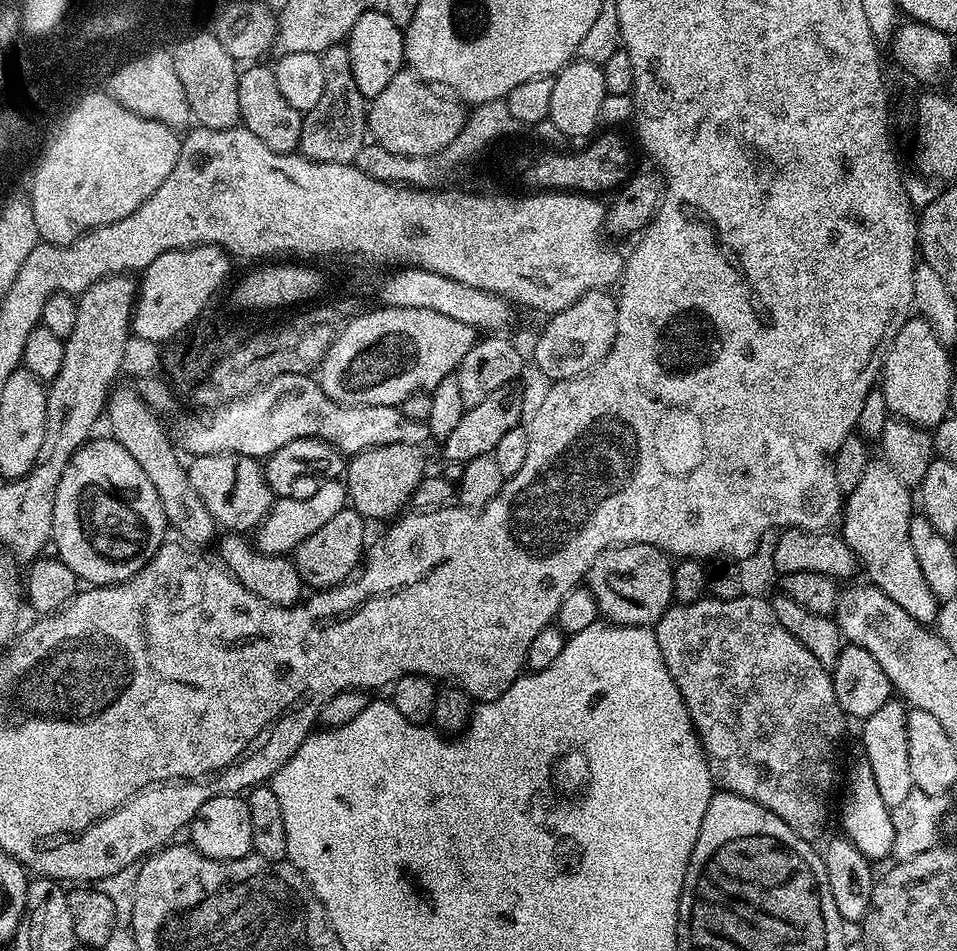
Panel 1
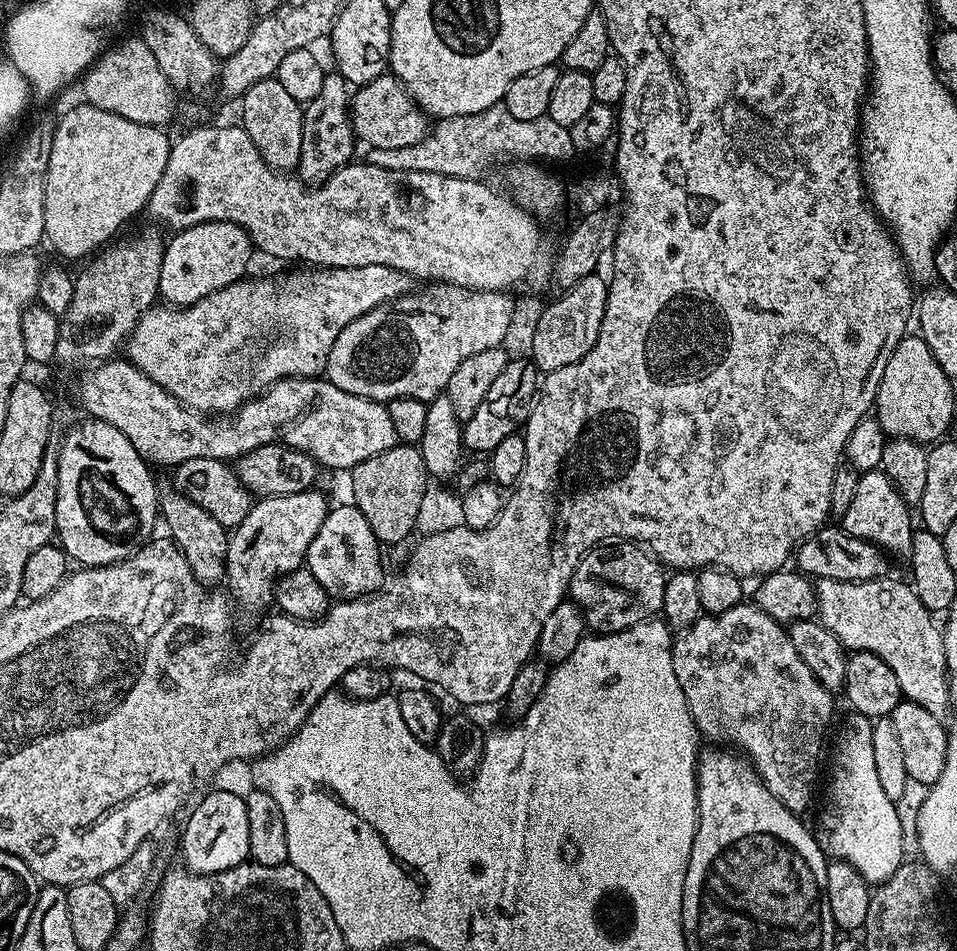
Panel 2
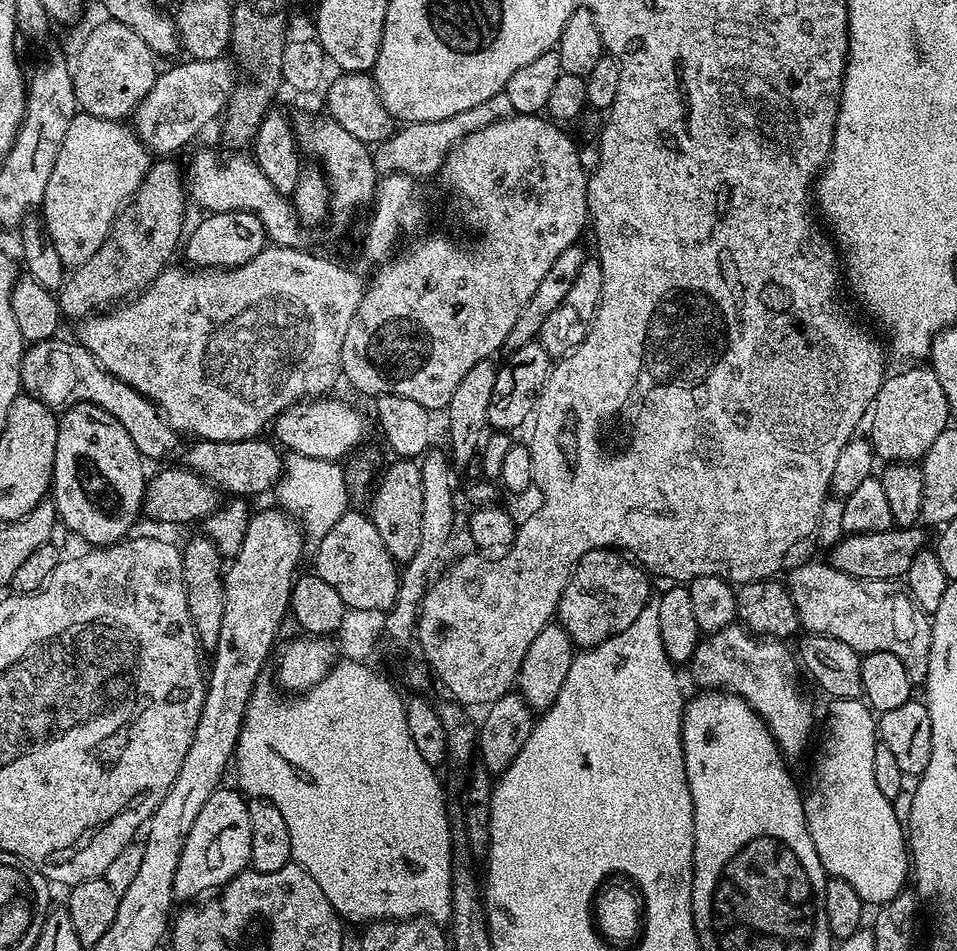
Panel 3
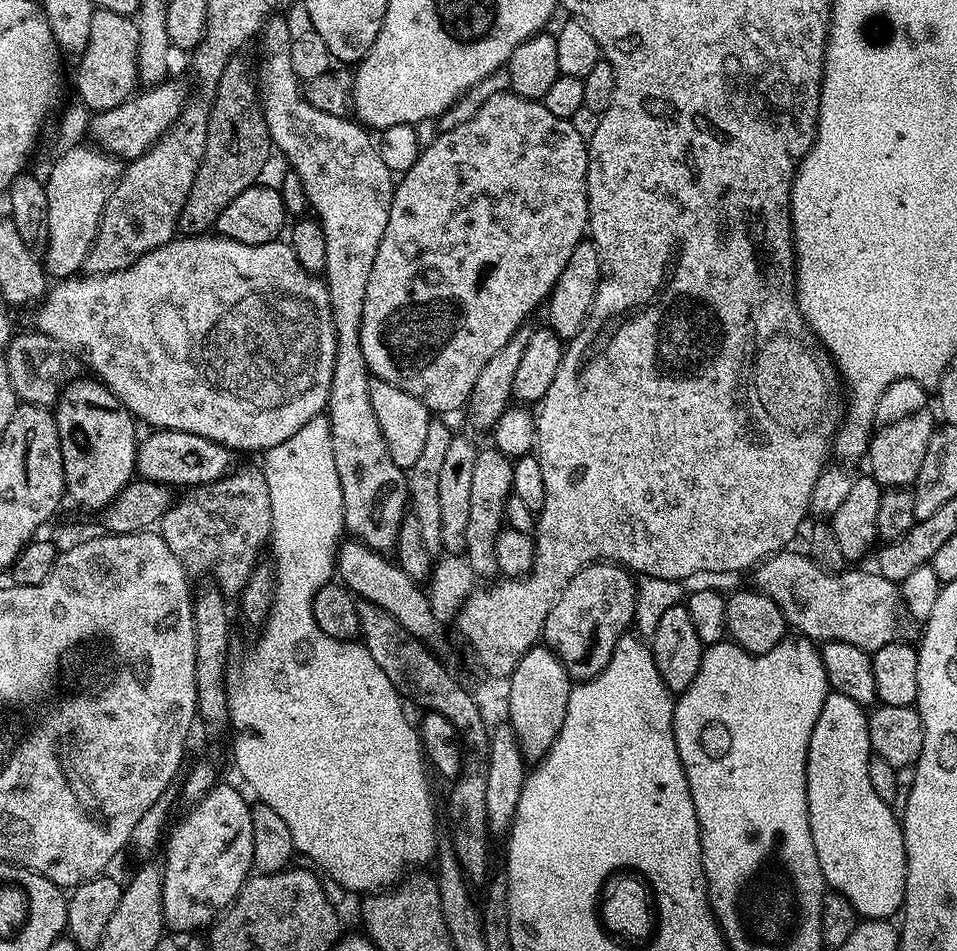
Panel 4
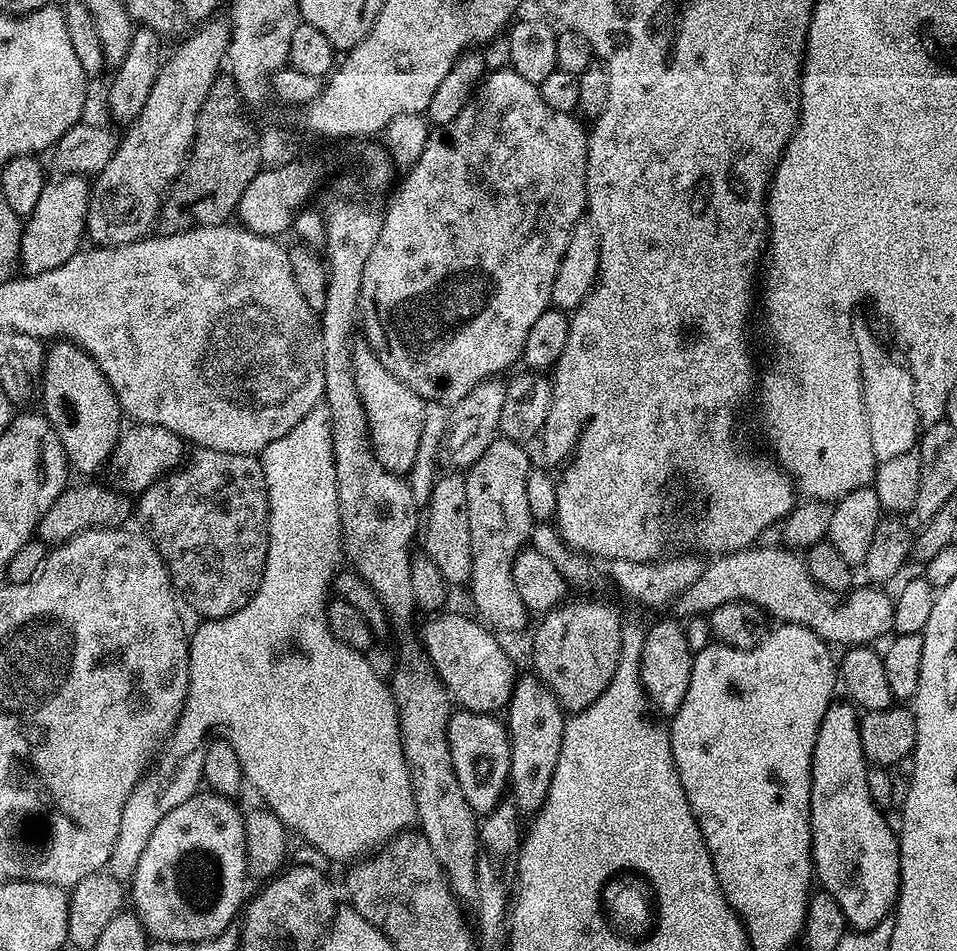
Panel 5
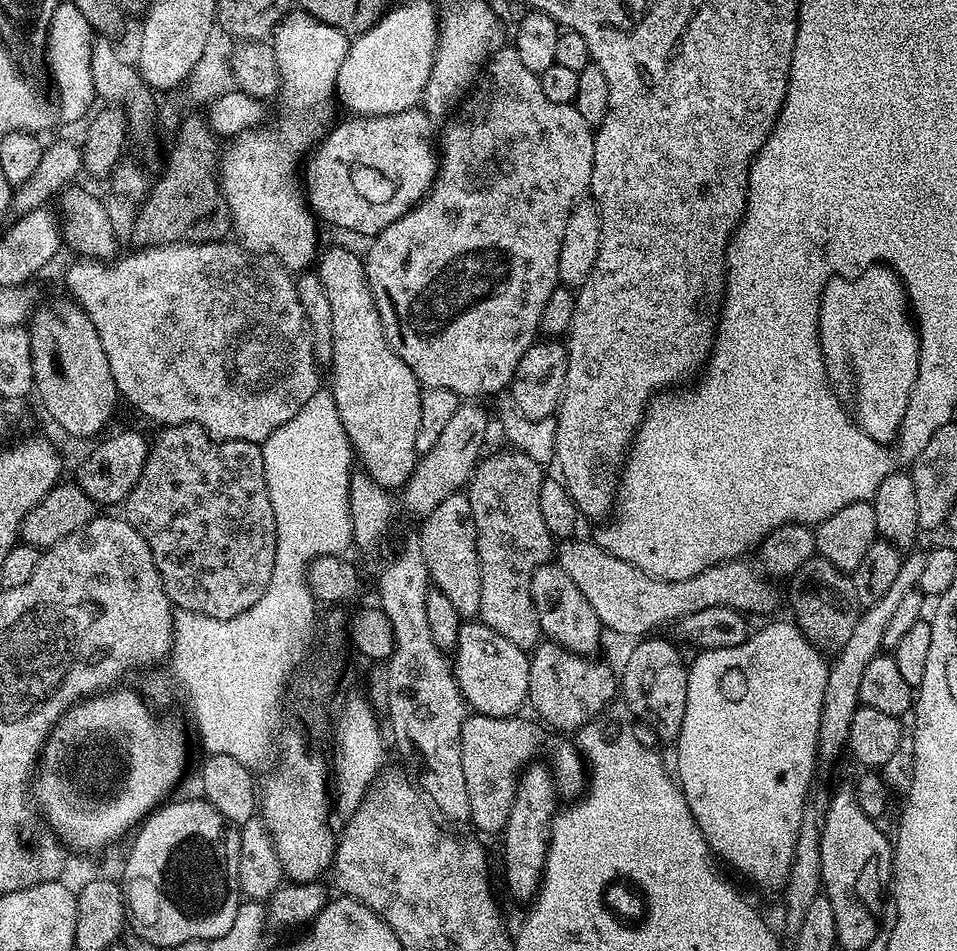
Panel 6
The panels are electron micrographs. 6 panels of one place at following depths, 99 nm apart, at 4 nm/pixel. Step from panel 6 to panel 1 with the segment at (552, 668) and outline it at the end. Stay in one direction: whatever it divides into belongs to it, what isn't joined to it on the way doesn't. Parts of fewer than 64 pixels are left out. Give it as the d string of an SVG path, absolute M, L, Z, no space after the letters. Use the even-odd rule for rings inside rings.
M614 544L602 550L590 566L586 577L586 587L594 594L598 602L601 617L609 624L621 624L627 628L646 628L655 626L664 617L667 608L672 607L672 570L674 564L668 553L655 548L652 544Z

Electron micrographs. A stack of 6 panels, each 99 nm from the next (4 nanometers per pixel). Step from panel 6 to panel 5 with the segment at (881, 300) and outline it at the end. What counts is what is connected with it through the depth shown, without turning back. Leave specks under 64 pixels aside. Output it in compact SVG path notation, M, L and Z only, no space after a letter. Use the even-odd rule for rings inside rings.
M868 332L859 333L856 347L860 349L860 380L864 383L864 407L868 410L872 453L877 462L890 462L890 458L898 458L898 454L913 451L922 432L916 409L916 382L913 373L880 345L878 337Z

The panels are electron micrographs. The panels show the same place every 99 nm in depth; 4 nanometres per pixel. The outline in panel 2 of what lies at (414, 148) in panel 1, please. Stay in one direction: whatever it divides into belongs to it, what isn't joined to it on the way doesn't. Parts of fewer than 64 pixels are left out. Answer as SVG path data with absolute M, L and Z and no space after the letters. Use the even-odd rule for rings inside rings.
M385 74L355 89L352 96L352 128L357 141L369 149L393 150L412 146L430 132L430 120L423 108L416 105L412 95L404 88L398 77Z

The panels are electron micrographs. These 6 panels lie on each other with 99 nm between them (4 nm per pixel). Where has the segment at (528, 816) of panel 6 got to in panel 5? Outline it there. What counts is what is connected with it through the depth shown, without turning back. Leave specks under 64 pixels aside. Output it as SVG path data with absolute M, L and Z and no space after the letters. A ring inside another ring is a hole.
M521 675L512 687L512 697L506 709L508 739L512 741L508 783L510 799L517 809L524 814L535 814L546 800L558 766L558 754L562 754L566 713L560 707L558 698L554 698L552 691L536 675L527 675Z

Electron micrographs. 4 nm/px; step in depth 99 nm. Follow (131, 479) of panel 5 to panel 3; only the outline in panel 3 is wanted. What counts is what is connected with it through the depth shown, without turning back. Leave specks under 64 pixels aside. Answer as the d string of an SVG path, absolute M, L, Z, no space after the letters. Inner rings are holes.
M196 438L185 450L182 464L192 472L207 476L217 489L225 493L232 492L228 494L236 498L253 498L252 496L260 496L263 492L271 493L280 483L282 452L271 439L264 439L218 442Z

